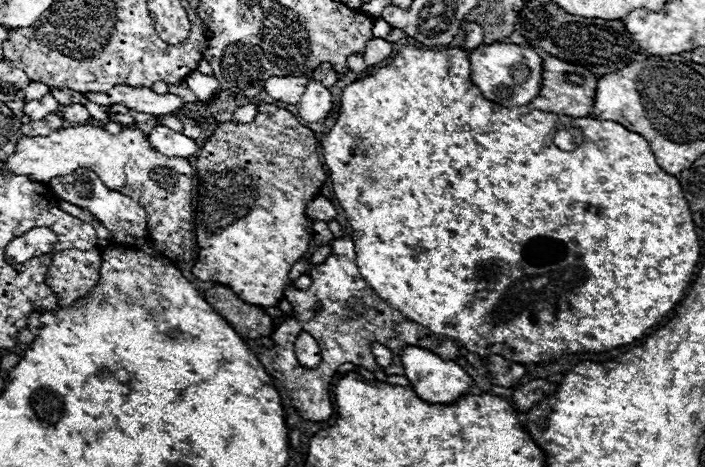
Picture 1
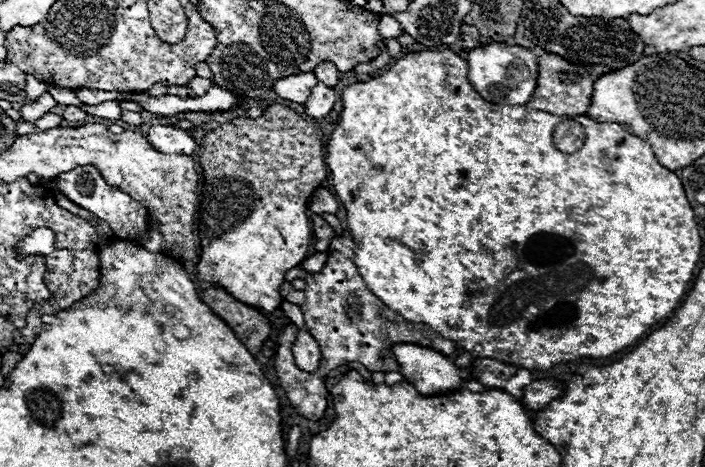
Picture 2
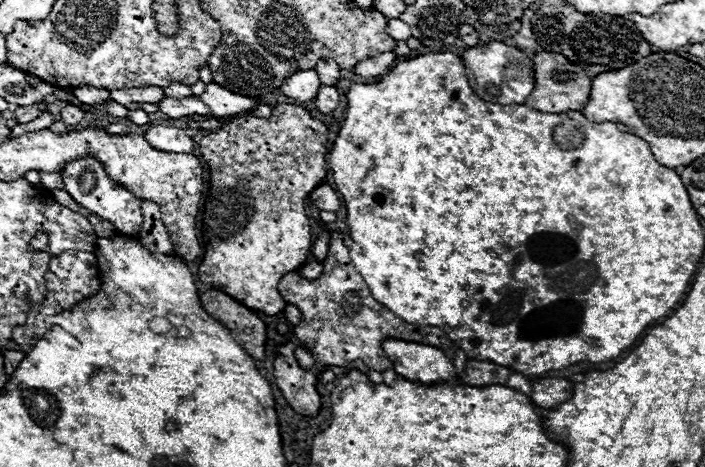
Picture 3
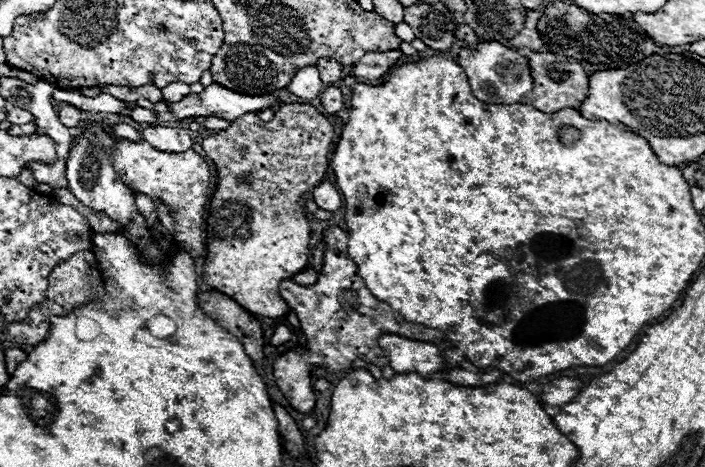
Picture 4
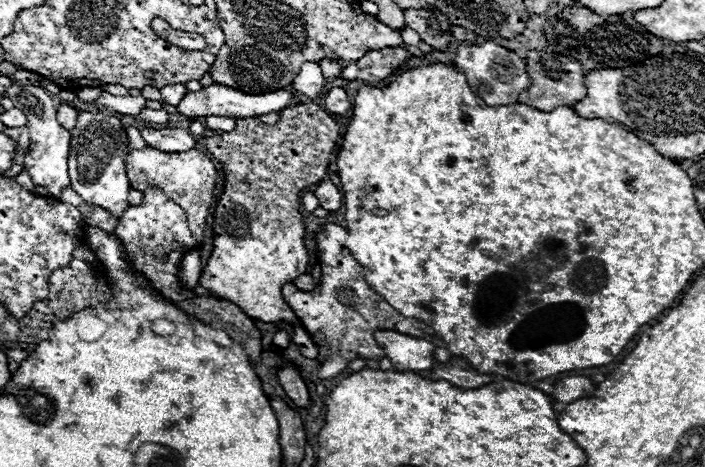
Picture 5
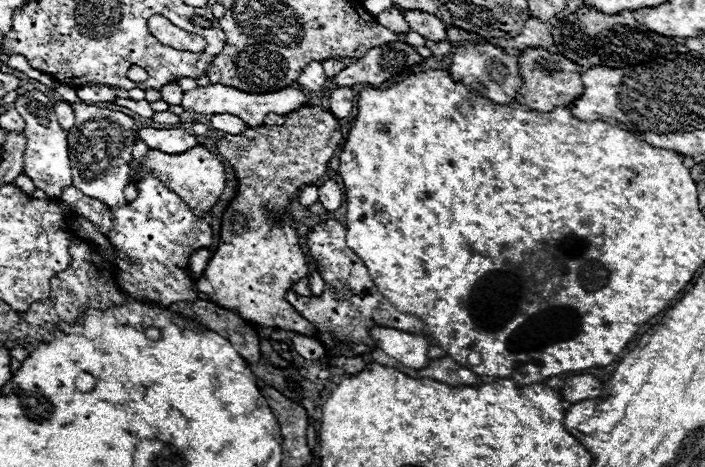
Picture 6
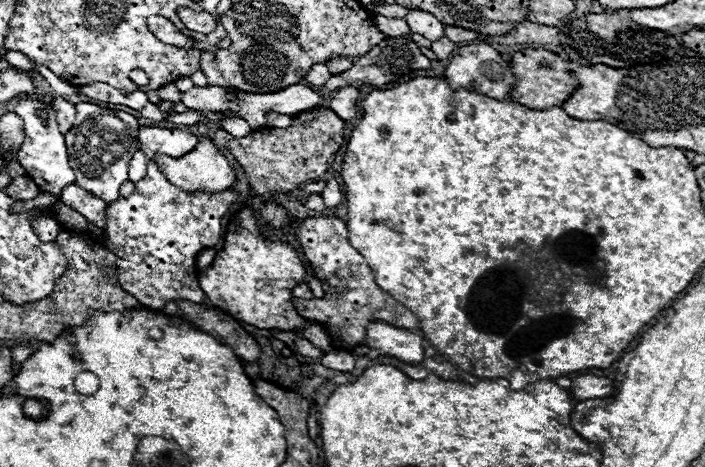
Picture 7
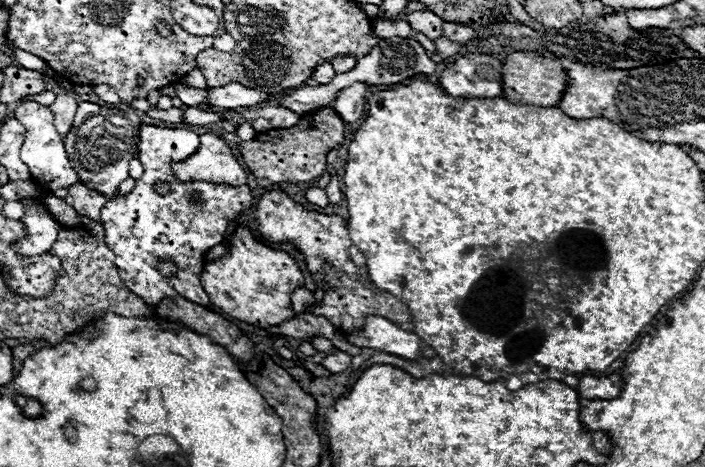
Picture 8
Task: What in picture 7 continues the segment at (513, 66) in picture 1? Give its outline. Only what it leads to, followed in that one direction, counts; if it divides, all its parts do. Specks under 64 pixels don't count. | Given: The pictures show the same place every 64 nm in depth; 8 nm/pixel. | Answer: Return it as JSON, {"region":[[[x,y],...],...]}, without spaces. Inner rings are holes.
{"region":[[[470,44],[470,46],[456,48],[444,76],[452,88],[466,88],[468,92],[484,94],[494,100],[510,98],[510,92],[514,88],[514,74],[512,74],[510,60],[504,58],[488,44]]]}

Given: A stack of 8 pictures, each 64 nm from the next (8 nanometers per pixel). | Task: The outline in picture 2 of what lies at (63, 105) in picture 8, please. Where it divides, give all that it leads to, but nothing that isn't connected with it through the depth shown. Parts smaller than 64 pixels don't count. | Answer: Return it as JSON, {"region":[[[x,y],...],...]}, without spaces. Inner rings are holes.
{"region":[[[70,106],[70,108],[66,108],[64,114],[62,114],[62,118],[68,120],[68,122],[82,122],[82,120],[86,120],[86,116],[88,116],[88,114],[86,114],[82,108],[78,108],[78,106]]]}

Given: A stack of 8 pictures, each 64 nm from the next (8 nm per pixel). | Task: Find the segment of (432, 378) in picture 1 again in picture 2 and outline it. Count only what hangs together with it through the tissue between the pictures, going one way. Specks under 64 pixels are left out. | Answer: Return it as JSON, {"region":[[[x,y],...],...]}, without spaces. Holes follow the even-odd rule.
{"region":[[[396,344],[392,352],[400,362],[400,374],[422,396],[444,396],[464,386],[460,368],[454,360],[440,356],[440,352],[416,344]]]}

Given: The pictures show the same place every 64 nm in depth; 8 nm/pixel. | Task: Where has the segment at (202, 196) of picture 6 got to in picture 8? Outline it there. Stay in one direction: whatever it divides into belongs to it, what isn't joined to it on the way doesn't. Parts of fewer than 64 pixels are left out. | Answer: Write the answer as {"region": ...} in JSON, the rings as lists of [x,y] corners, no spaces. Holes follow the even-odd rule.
{"region":[[[202,134],[200,136],[200,148],[188,156],[188,160],[182,160],[180,164],[172,164],[172,174],[180,182],[214,182],[214,184],[228,184],[228,186],[242,186],[246,184],[246,170],[232,154],[232,148],[224,144],[214,134]]]}

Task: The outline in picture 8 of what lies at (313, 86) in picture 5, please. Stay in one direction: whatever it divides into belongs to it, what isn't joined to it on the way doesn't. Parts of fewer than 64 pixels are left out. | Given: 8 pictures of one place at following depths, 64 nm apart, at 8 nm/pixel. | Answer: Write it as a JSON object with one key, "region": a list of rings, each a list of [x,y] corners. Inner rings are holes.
{"region":[[[324,62],[324,64],[318,64],[318,66],[314,68],[314,72],[312,72],[312,80],[318,82],[318,84],[328,84],[328,82],[332,80],[334,74],[336,74],[336,72],[332,70],[332,66],[330,66],[328,62]]]}

